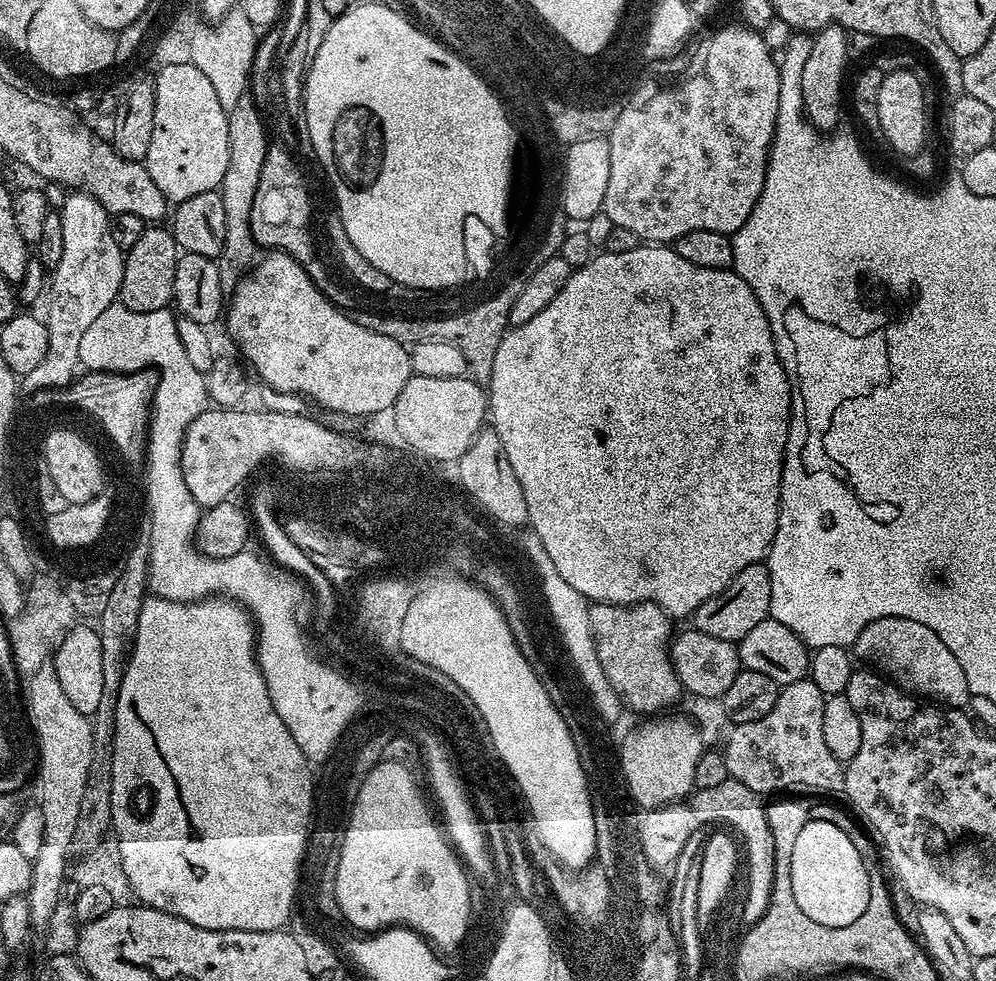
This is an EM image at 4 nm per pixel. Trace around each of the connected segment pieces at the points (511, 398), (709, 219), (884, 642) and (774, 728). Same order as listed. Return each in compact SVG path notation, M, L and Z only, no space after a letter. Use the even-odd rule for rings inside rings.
M641 246L634 250L626 250L626 254L614 254L613 252L601 251L593 255L590 262L586 262L581 268L575 269L569 281L555 295L544 310L539 311L534 318L523 322L516 327L509 327L505 332L502 342L498 346L498 354L494 358L494 370L490 382L486 386L488 398L488 416L490 426L498 434L502 442L502 450L505 458L514 469L514 478L522 486L522 494L526 494L526 510L528 511L528 524L531 535L540 539L540 545L546 550L554 570L563 580L572 587L577 597L598 604L618 604L627 606L630 604L656 604L669 618L676 616L691 617L692 613L702 606L710 598L714 598L746 566L761 563L767 557L768 548L774 542L774 534L778 530L778 514L780 513L780 479L784 469L784 451L788 441L788 427L792 421L792 384L788 380L786 370L776 353L774 338L770 330L770 322L758 302L754 298L754 290L746 286L746 282L734 270L728 268L707 268L706 266L694 266L694 262L686 262L686 258L678 258L675 247L672 246Z
M743 23L728 24L717 32L712 32L696 48L688 69L673 84L648 84L627 97L625 106L618 114L617 121L608 132L606 139L610 146L610 182L606 186L603 212L608 215L612 224L623 226L638 234L644 242L675 242L682 234L690 234L690 230L718 230L725 234L737 232L750 218L758 198L762 194L762 186L766 182L768 169L768 151L772 149L772 139L776 133L778 118L778 90L780 89L780 65L773 49L768 47L763 35L757 29L749 28Z
M901 616L869 620L862 634L858 634L854 652L868 663L865 665L875 666L891 683L917 698L925 696L925 701L945 708L963 709L973 697L958 658L954 658L946 642L942 642L930 626L922 626L922 622L910 622L910 618Z
M807 678L783 685L770 714L731 729L728 745L722 748L729 777L758 794L784 794L787 788L843 793L845 765L830 754L822 734L825 699L822 690Z

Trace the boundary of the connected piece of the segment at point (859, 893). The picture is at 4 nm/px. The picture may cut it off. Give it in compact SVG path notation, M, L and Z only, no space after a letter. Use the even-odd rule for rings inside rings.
M811 820L802 826L798 839L794 841L794 854L790 854L790 884L796 888L796 900L804 904L805 911L814 917L814 922L831 928L845 928L850 922L862 918L870 902L870 878L862 866L854 842L850 842L847 831L838 827L835 820Z

